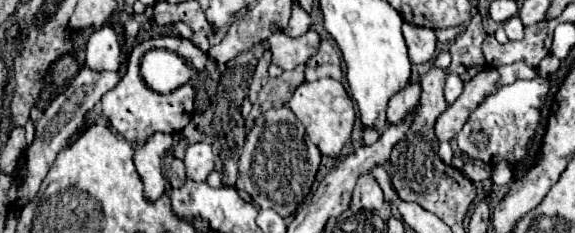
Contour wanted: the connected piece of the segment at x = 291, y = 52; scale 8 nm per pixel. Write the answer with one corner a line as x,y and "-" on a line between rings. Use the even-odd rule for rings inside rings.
309,28
303,36
289,38
283,32
275,32
269,38
273,64
277,64
283,70
293,70
295,66
307,62
317,50
319,50
319,34

